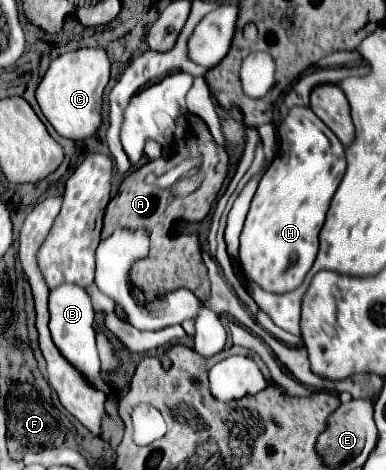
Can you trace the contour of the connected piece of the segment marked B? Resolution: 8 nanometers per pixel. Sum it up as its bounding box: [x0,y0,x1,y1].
[49,285,111,393]

